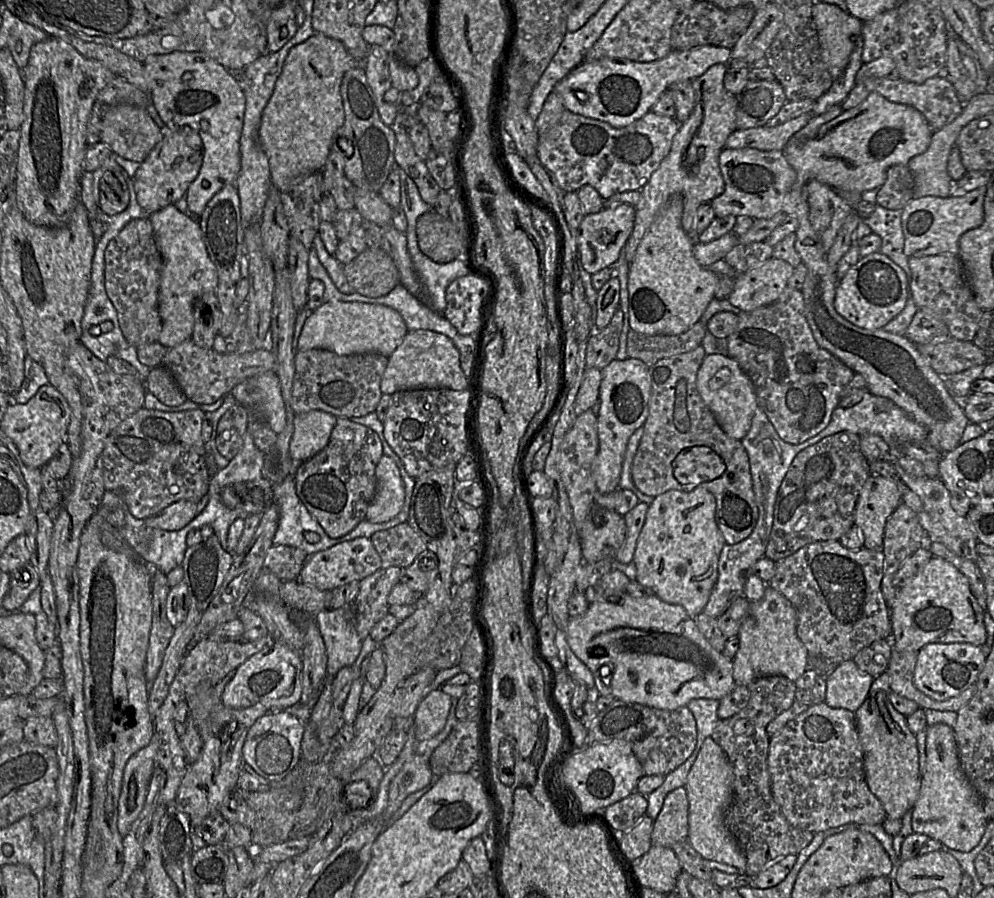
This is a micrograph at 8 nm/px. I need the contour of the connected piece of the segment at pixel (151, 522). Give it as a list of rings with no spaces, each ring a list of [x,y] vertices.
[[[207,496],[200,502],[177,501],[160,513],[145,519],[145,525],[165,531],[179,531],[197,517],[207,504]]]

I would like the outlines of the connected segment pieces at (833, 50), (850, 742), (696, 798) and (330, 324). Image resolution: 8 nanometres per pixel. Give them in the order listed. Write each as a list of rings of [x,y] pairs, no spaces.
[[[818,2],[813,5],[812,20],[818,33],[822,60],[835,80],[842,75],[849,62],[856,39],[862,33],[863,22],[852,16],[846,9],[833,4]]]
[[[815,703],[787,722],[770,737],[767,757],[772,795],[787,821],[814,833],[850,823],[883,824],[886,812],[866,783],[863,758],[852,711]]]
[[[711,737],[706,738],[684,785],[689,801],[687,840],[704,859],[744,870],[746,857],[724,824],[724,813],[731,799],[732,781],[733,768],[725,752]]]
[[[330,300],[310,313],[297,344],[301,351],[324,349],[338,355],[377,353],[389,357],[408,332],[402,316],[391,307],[376,303]]]

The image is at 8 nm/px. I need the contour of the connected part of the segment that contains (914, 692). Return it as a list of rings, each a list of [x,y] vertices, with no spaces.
[[[892,650],[892,656],[887,672],[890,676],[891,692],[916,702],[921,709],[957,712],[973,697],[975,688],[971,687],[956,697],[948,700],[934,700],[920,690],[913,682],[917,662],[917,652],[899,652]]]

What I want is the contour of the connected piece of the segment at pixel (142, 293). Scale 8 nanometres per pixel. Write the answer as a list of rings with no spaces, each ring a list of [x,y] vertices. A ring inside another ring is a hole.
[[[148,218],[134,219],[126,224],[104,251],[106,293],[117,311],[121,331],[135,347],[156,342],[162,329],[158,309],[158,287],[162,258]]]

